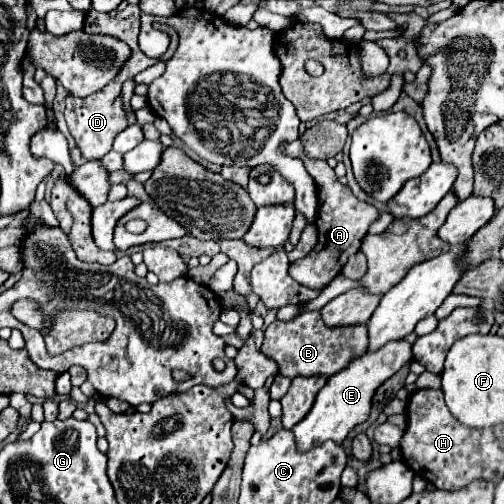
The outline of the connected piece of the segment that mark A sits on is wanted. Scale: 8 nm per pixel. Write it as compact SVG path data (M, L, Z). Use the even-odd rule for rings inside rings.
M300 139L286 143L284 153L292 155L292 157L300 157L304 161L304 167L308 169L310 177L316 181L316 189L318 189L318 219L316 219L318 243L304 259L290 265L290 275L304 287L324 287L326 289L330 285L330 281L342 271L344 261L360 249L362 237L368 233L370 223L380 215L380 211L376 207L372 207L370 203L356 199L348 185L338 183L334 169L330 169L330 165L326 161L310 159L304 153L304 143Z

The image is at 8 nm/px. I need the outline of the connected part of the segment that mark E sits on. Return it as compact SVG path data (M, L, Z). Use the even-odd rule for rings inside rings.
M400 339L400 341L386 343L382 349L366 351L358 359L352 359L346 369L328 377L328 383L316 395L316 401L314 401L314 407L310 409L310 413L298 425L292 427L298 449L308 451L310 447L316 447L328 439L342 443L356 425L360 425L368 419L370 409L372 409L372 397L374 397L376 389L386 379L390 379L402 365L406 365L410 361L412 361L412 347L406 339Z

